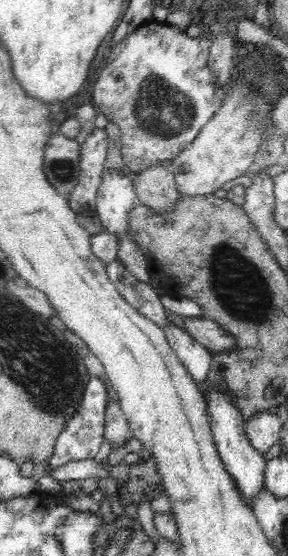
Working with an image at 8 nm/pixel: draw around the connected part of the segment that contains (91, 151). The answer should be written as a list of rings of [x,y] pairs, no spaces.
[[[95,128],[80,146],[79,183],[68,197],[68,204],[76,214],[96,210],[97,192],[108,154],[108,135],[106,130]]]

